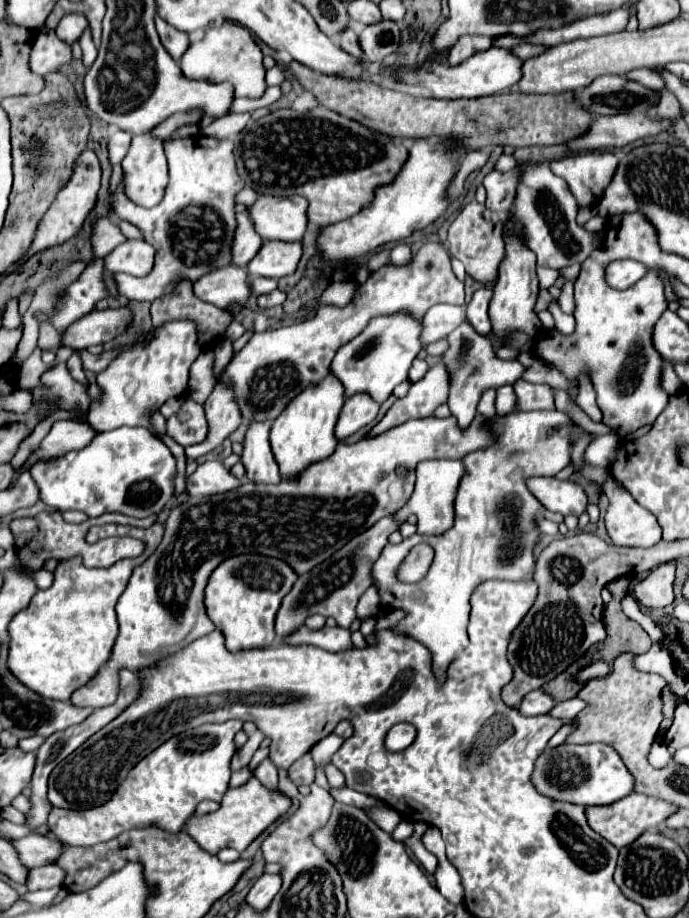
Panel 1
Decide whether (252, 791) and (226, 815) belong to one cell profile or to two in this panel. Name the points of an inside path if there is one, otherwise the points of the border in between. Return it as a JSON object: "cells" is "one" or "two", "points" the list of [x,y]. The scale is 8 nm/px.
{"cells":"one","points":[[245,809]]}

